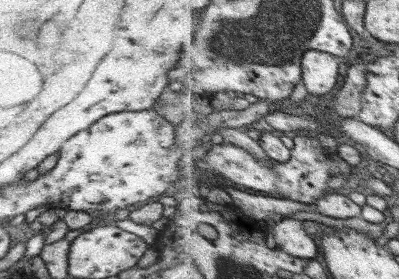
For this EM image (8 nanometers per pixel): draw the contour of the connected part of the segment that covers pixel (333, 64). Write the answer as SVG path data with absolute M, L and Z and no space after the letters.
M310 50L305 54L303 70L303 81L315 101L324 101L340 82L340 59L328 52Z

